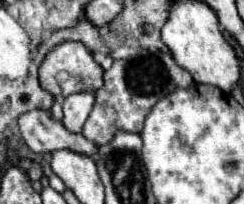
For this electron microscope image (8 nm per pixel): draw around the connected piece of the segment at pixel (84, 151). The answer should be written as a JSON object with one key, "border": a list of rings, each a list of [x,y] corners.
{"border":[[[37,109],[19,117],[19,131],[27,147],[35,153],[53,153],[61,149],[77,151],[79,155],[97,155],[97,145],[89,143],[81,133],[69,133],[61,121],[53,121],[49,111]]]}

